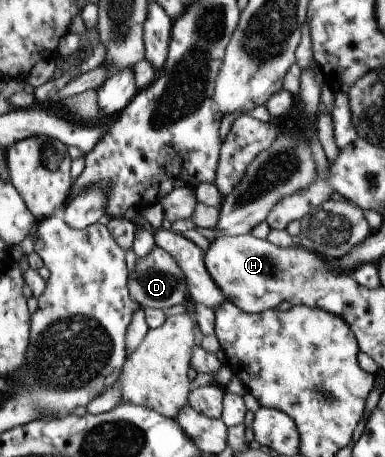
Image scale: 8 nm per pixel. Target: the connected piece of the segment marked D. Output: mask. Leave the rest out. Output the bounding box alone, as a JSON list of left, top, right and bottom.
[126,247,187,309]

